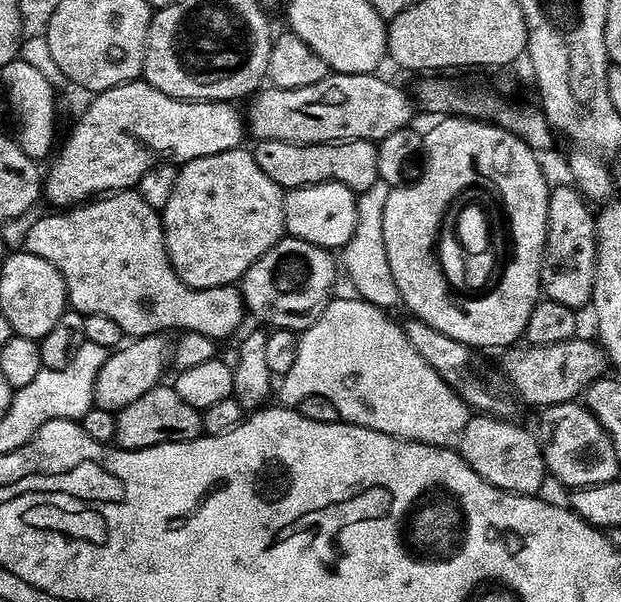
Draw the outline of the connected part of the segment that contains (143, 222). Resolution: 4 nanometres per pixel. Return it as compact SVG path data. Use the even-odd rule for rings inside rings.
M133 189L111 192L83 202L81 206L50 213L54 214L46 214L31 224L30 239L24 250L27 254L48 260L62 273L69 305L81 314L108 316L108 320L116 320L116 324L120 324L122 333L126 336L162 334L166 330L195 330L215 340L236 333L242 317L247 317L242 291L237 285L194 290L184 284L184 280L180 280L166 251L161 213L144 204L142 197Z

